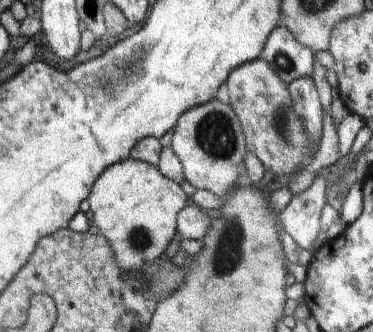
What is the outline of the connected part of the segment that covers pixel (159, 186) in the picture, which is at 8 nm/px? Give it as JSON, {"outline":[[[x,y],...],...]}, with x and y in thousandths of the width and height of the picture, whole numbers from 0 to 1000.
{"outline":[[[343,476],[287,503],[252,548],[236,590],[239,657],[263,684],[268,708],[295,732],[316,810],[332,822],[357,822],[375,816],[391,786],[421,783],[442,762],[475,699],[477,642],[499,620],[504,599],[483,554],[440,533],[421,500],[375,479]]]}

